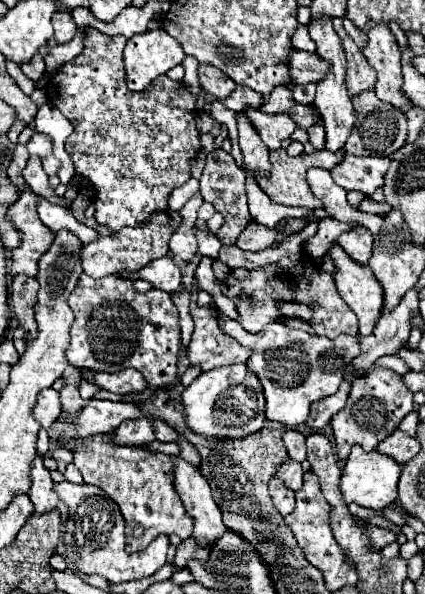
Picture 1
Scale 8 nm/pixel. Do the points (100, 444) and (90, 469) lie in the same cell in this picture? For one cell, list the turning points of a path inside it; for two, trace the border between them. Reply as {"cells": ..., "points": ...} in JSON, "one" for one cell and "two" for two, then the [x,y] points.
{"cells":"one","points":[[96,456]]}

